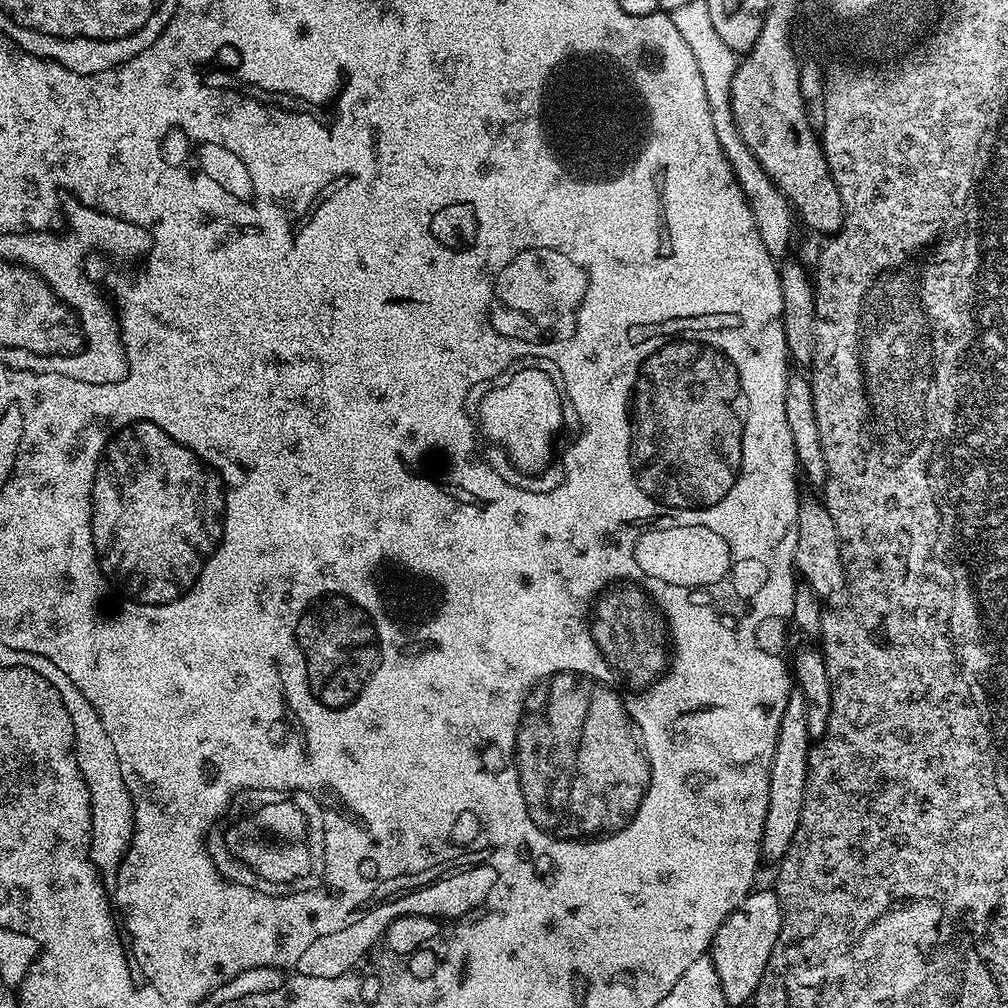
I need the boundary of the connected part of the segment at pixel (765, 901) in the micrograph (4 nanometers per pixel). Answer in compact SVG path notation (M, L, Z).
M753 890L730 913L726 922L722 922L718 934L712 939L710 955L714 962L714 970L718 970L718 982L722 986L722 994L726 994L729 1006L744 1004L747 1000L749 1003L755 997L756 987L762 982L762 974L770 962L774 942L778 942L783 917L784 911L775 891Z

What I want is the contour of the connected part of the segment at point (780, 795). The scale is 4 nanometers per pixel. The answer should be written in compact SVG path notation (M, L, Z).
M793 687L782 712L782 722L776 735L774 758L770 762L770 790L766 802L766 822L762 822L761 857L778 862L790 850L794 834L798 834L798 822L802 822L802 806L806 798L808 781L808 755L812 752L814 737L808 732L806 722L806 698L800 687Z

